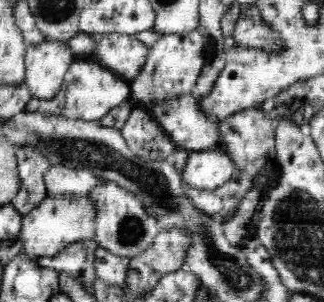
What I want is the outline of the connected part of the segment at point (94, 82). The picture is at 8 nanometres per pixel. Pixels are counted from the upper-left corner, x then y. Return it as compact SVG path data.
M96 61L74 62L64 75L59 93L55 93L55 97L43 100L36 99L27 103L25 111L36 109L38 113L43 115L64 117L65 120L98 122L108 116L110 111L119 104L125 103L129 97L131 97L131 88L125 79L105 69Z

